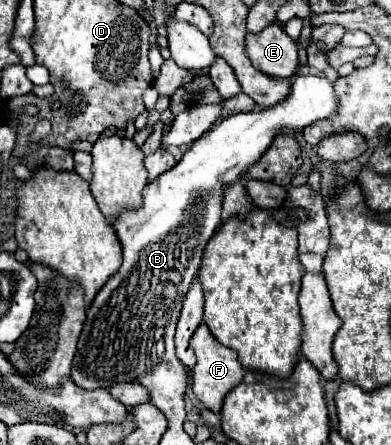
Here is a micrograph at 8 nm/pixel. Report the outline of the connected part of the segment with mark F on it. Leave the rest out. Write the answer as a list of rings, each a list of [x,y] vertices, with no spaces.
[[[201,323],[199,329],[195,331],[195,335],[191,337],[191,349],[193,349],[195,355],[197,355],[197,363],[195,363],[193,375],[191,375],[193,393],[195,393],[195,397],[197,397],[209,411],[219,413],[225,395],[243,381],[245,369],[241,367],[241,363],[239,363],[239,359],[237,359],[237,355],[235,355],[233,349],[229,349],[229,347],[225,347],[225,345],[221,345],[219,341],[213,339],[213,335],[211,335],[211,331],[207,329],[205,323]]]

